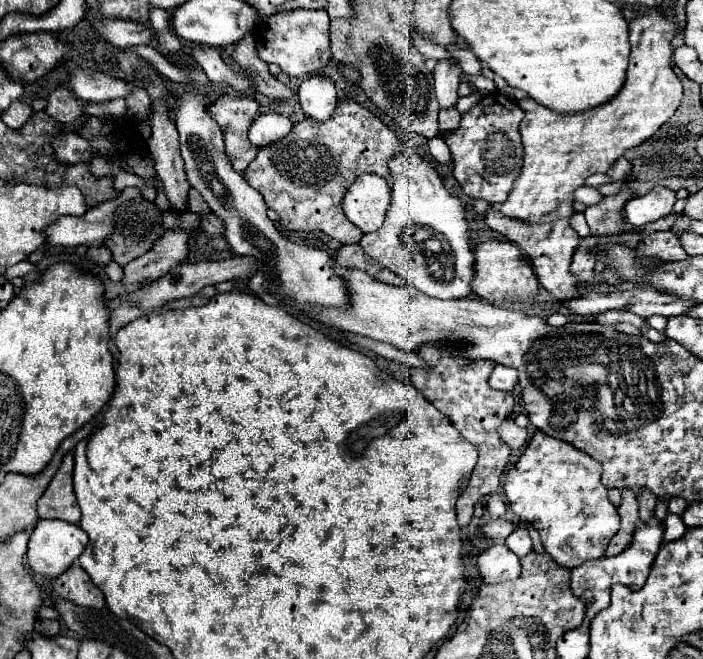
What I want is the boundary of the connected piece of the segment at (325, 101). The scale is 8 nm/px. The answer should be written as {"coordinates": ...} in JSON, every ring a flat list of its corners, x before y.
{"coordinates":[[323,76,307,78,299,86,297,96,299,96,299,104,301,104,301,110,305,112,305,116,319,120,319,122,331,118,331,114,337,106,335,84]]}

